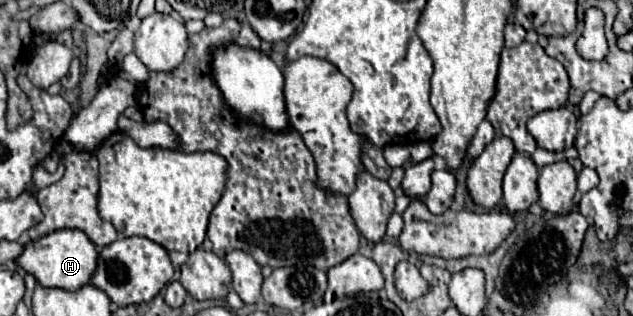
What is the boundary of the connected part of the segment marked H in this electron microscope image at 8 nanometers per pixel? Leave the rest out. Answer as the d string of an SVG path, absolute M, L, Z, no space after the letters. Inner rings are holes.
M55 230L37 240L25 244L23 254L17 258L17 266L33 274L45 288L77 290L87 284L97 266L97 250L81 230Z

